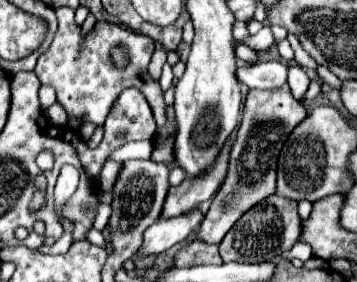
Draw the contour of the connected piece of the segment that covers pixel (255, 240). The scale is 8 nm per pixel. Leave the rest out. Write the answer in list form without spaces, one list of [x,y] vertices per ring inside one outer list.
[[[281,196],[267,198],[263,204],[257,204],[253,210],[245,212],[241,220],[225,234],[219,244],[219,256],[223,262],[247,262],[259,264],[271,258],[271,254],[283,254],[293,248],[293,244],[301,238],[303,222],[297,214],[297,202]]]

